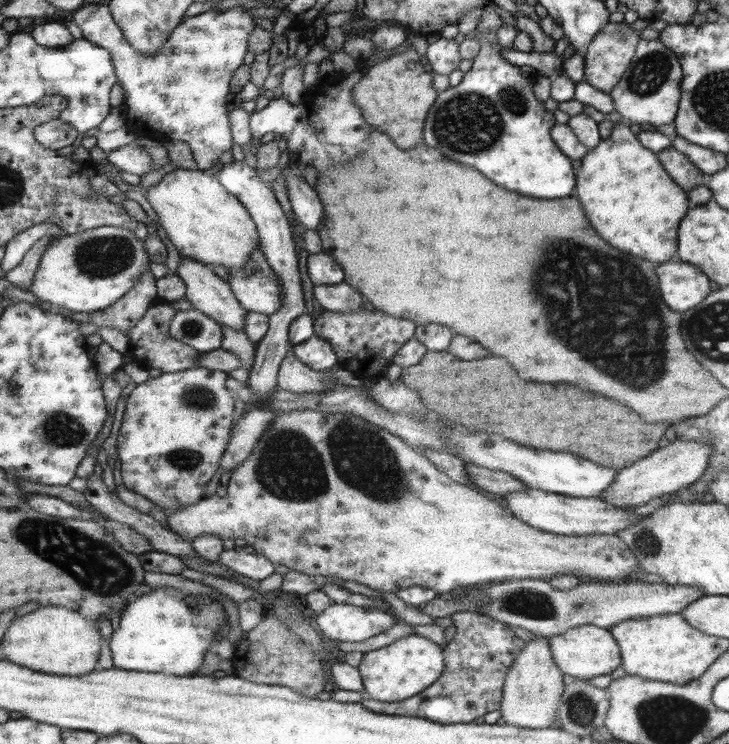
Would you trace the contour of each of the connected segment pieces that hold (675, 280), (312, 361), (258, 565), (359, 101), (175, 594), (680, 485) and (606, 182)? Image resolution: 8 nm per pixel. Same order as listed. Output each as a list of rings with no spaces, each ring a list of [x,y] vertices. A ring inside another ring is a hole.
[[[688,262],[660,264],[656,272],[660,272],[660,292],[676,312],[694,308],[712,292],[710,277]]]
[[[316,335],[293,345],[292,350],[300,361],[316,370],[330,370],[340,363],[332,345]]]
[[[225,550],[219,557],[218,563],[224,564],[228,569],[242,576],[248,576],[252,580],[264,580],[274,574],[275,565],[264,556],[247,554],[244,550]]]
[[[408,45],[400,54],[394,53],[388,59],[371,66],[363,78],[360,84],[352,88],[351,94],[360,112],[368,116],[368,124],[372,124],[372,128],[380,128],[380,132],[388,130],[388,136],[392,136],[400,148],[410,150],[422,142],[424,120],[438,96],[432,86],[432,74],[424,70],[422,55],[412,45]]]
[[[156,586],[150,594],[129,600],[121,612],[118,629],[113,630],[109,646],[114,667],[136,672],[162,672],[162,674],[194,674],[202,666],[204,652],[220,636],[229,616],[222,610],[217,596],[184,594],[169,586]],[[195,596],[196,606],[188,606],[186,598]]]
[[[674,440],[668,442],[664,448],[658,448],[650,456],[636,460],[635,464],[617,470],[615,482],[600,496],[601,500],[618,507],[642,506],[650,500],[671,496],[683,489],[694,485],[709,468],[713,446],[709,442],[688,442]]]
[[[616,122],[608,138],[604,138],[598,147],[592,148],[581,158],[582,164],[576,170],[576,198],[584,204],[588,216],[592,216],[592,224],[596,224],[596,232],[608,240],[614,248],[628,252],[632,256],[640,256],[652,262],[668,262],[678,260],[676,256],[676,230],[680,218],[690,210],[690,198],[681,185],[664,168],[657,153],[652,152],[630,130],[627,122]]]

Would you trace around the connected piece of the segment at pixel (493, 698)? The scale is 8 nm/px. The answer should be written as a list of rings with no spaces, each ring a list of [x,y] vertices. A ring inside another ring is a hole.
[[[476,611],[454,612],[450,616],[456,633],[450,643],[443,647],[446,660],[443,675],[412,699],[386,703],[366,696],[360,703],[364,708],[390,716],[425,718],[440,724],[470,724],[487,712],[499,710],[506,673],[516,655],[522,651],[524,640],[504,623]]]

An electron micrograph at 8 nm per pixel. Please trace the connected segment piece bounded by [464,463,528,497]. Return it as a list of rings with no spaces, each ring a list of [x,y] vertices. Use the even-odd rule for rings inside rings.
[[[466,463],[464,469],[471,483],[478,486],[483,492],[504,497],[513,493],[525,492],[528,489],[518,478],[504,471],[481,468],[470,463]]]

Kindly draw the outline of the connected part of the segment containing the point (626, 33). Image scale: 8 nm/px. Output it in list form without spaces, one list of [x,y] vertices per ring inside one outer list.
[[[610,21],[583,52],[585,82],[602,92],[610,94],[610,91],[615,90],[619,84],[624,71],[631,66],[639,42],[640,30],[636,30],[632,24],[624,21],[620,23]]]

